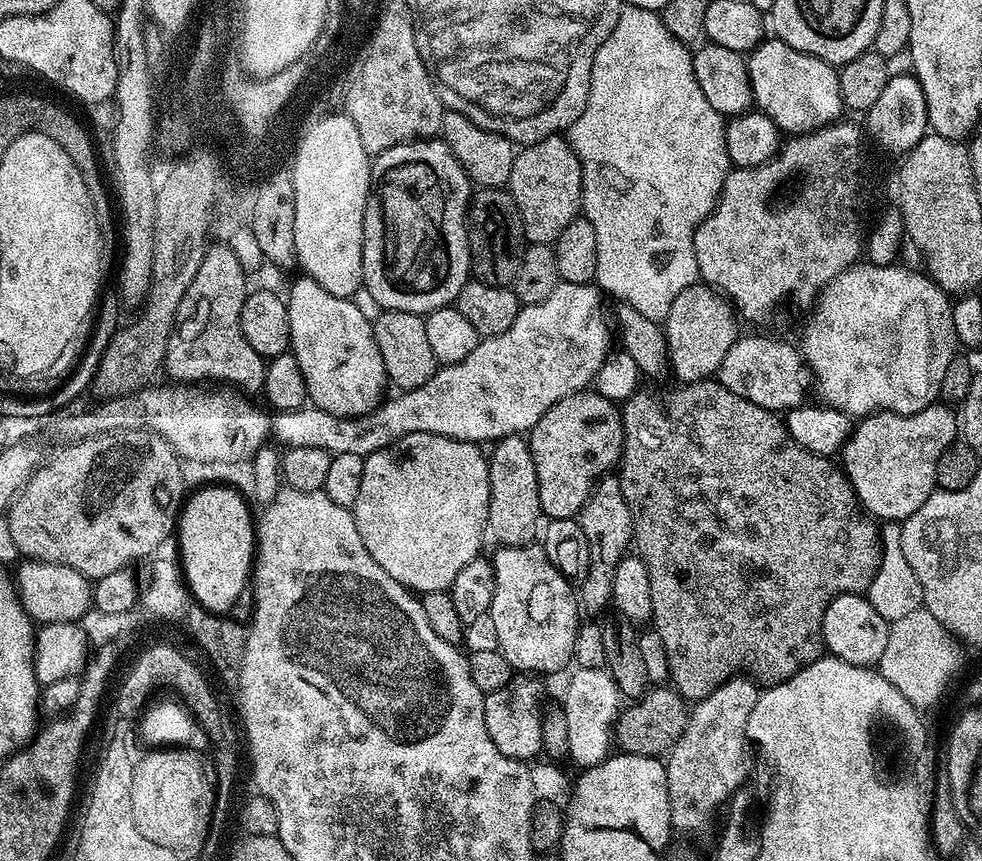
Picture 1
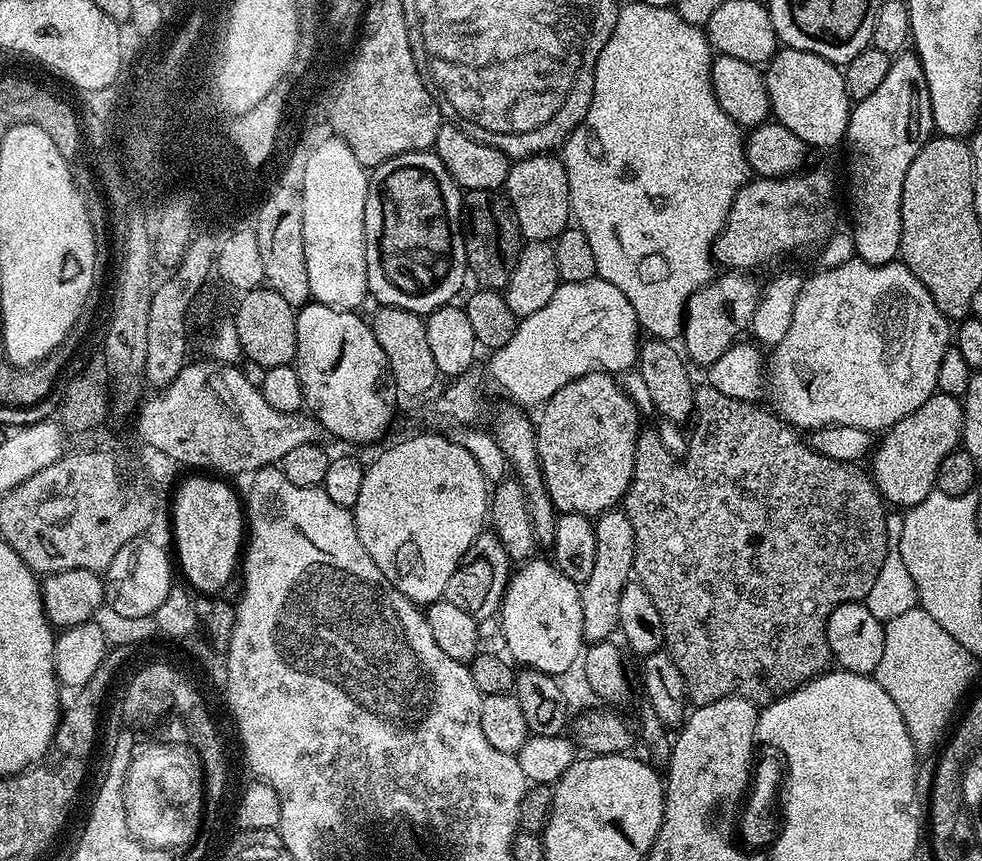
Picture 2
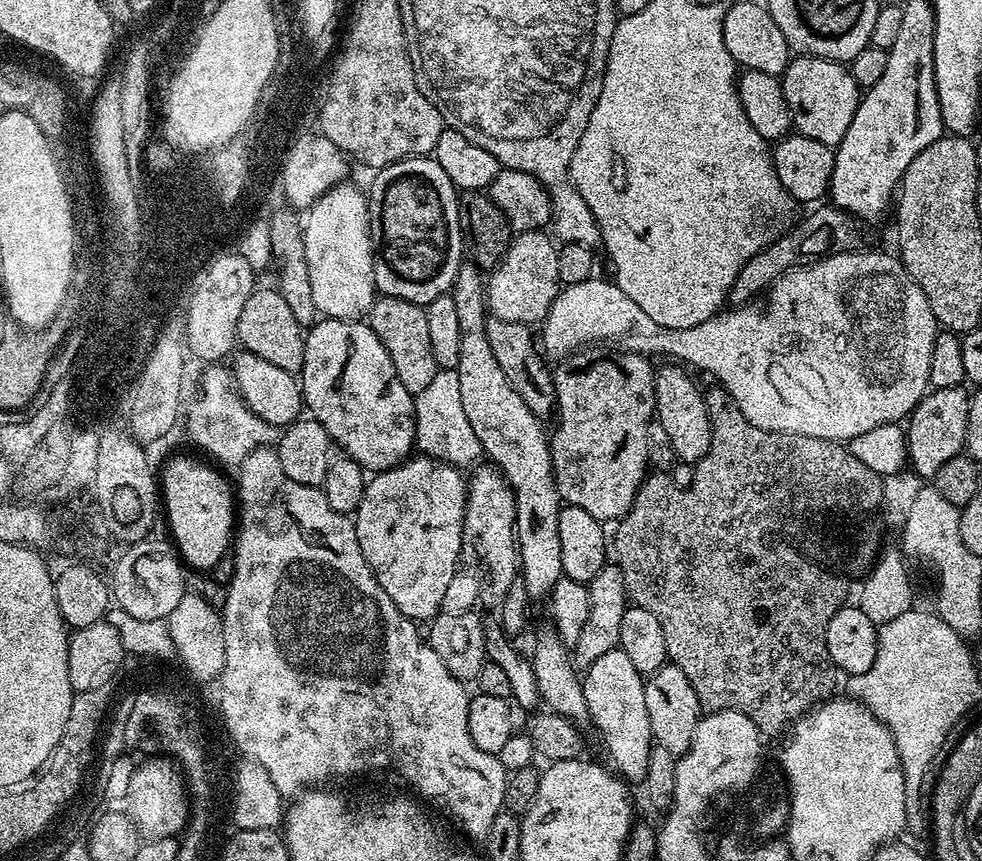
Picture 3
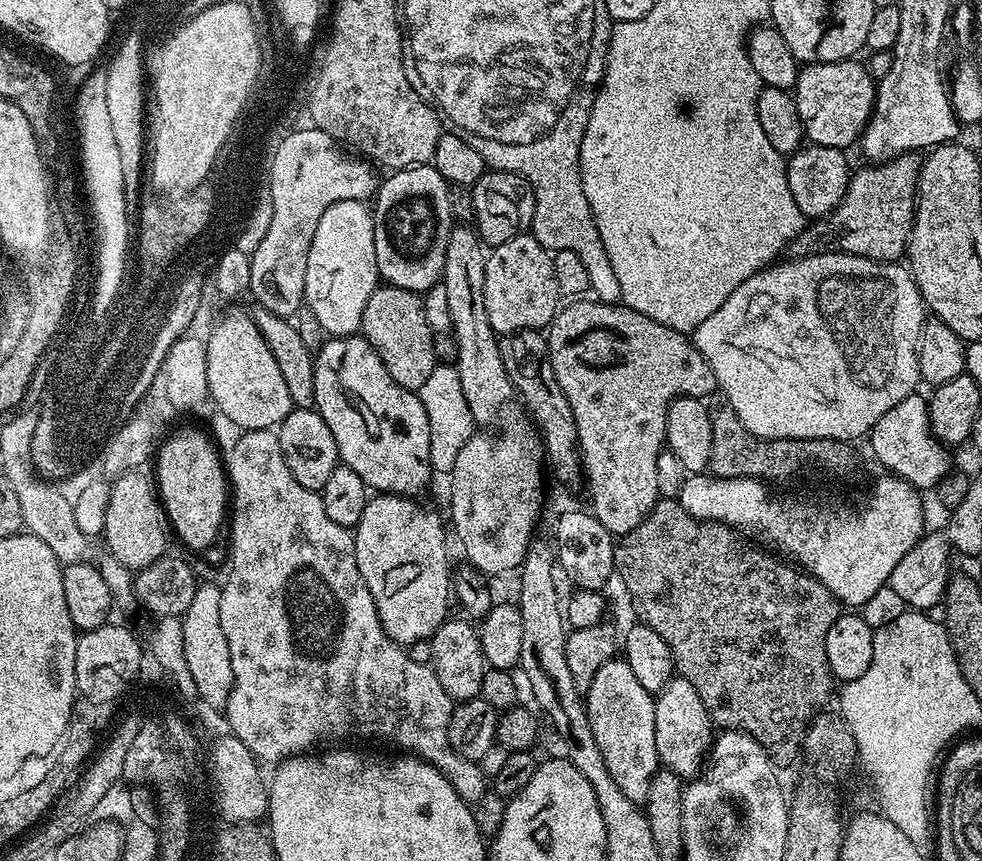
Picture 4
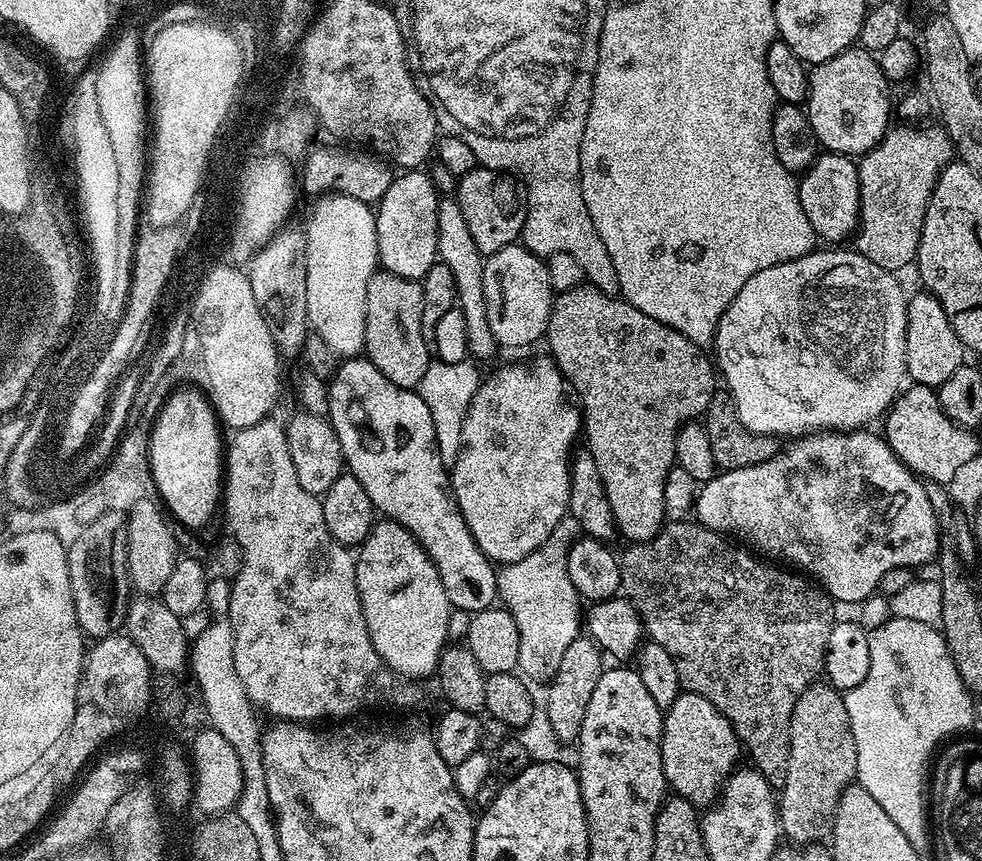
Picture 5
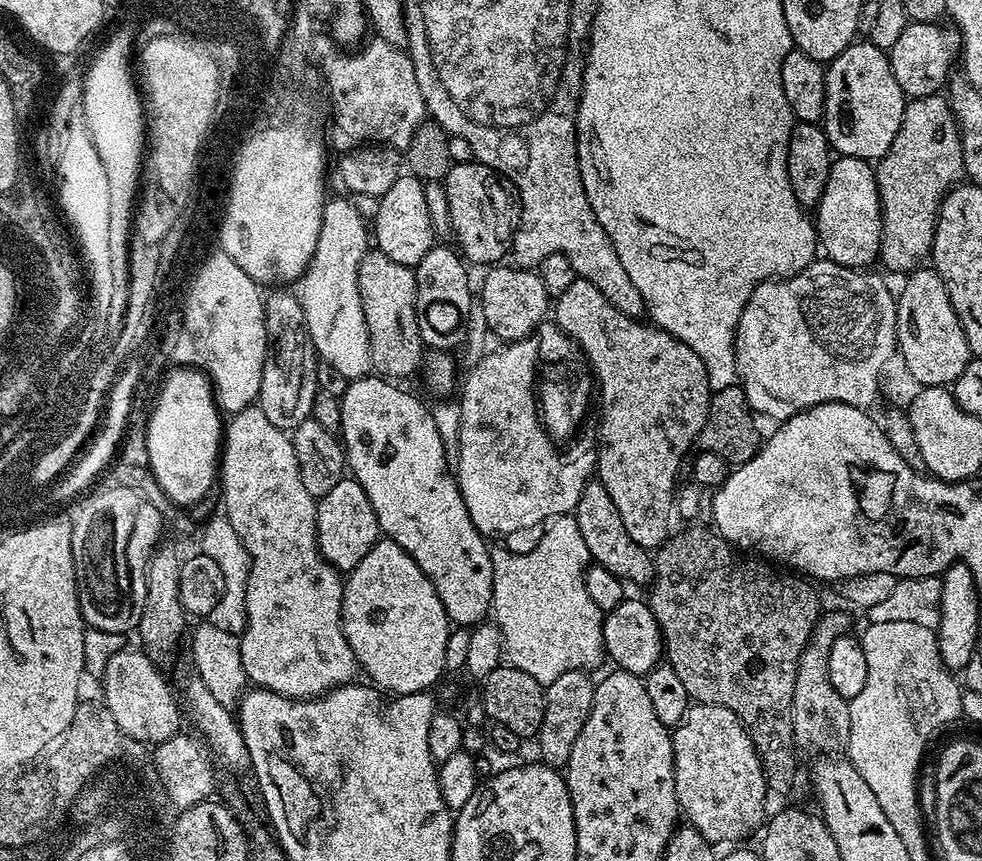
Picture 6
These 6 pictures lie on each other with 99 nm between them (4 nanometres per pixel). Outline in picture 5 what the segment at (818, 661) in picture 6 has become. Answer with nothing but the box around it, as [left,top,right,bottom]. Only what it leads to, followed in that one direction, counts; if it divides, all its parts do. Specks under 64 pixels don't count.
[778,682,858,845]

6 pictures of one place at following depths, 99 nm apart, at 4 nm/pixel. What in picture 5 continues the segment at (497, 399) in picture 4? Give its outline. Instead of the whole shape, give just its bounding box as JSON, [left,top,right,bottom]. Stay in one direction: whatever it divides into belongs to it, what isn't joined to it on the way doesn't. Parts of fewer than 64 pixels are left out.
[438,197,498,361]

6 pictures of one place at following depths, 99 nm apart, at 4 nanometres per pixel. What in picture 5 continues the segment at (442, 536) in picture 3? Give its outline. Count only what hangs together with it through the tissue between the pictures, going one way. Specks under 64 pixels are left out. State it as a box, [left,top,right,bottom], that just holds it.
[356,518,454,678]

